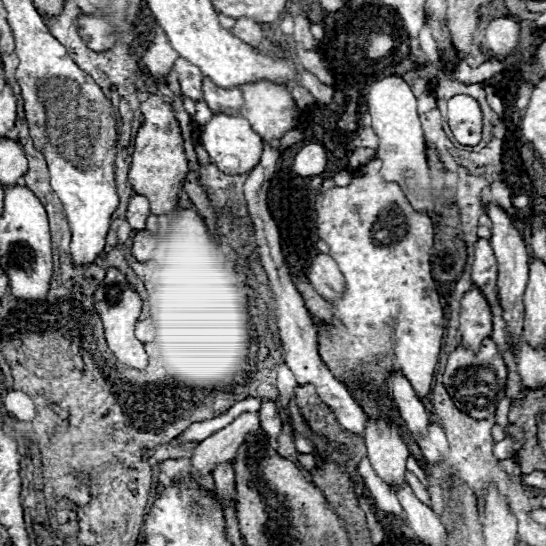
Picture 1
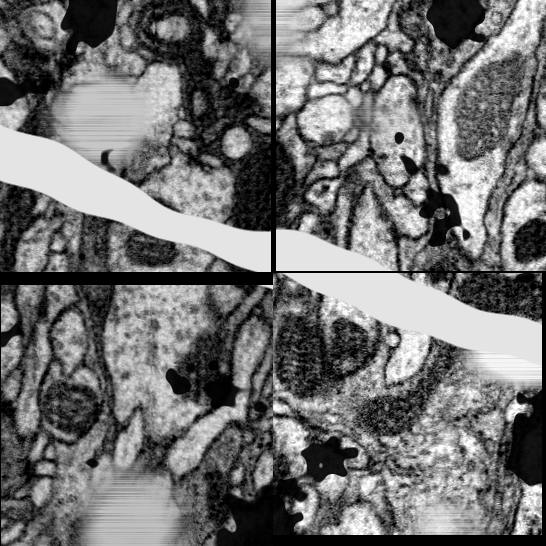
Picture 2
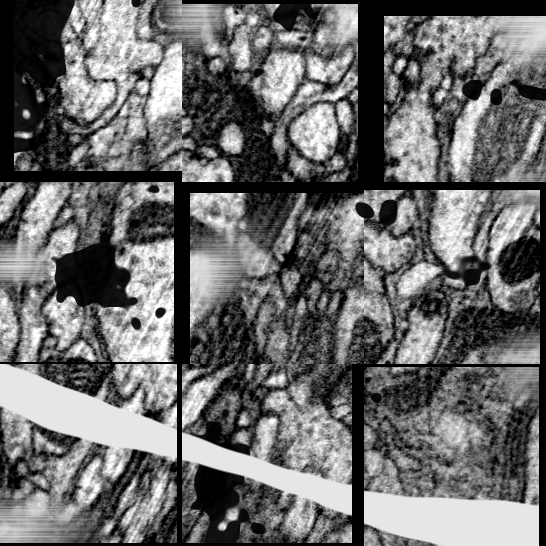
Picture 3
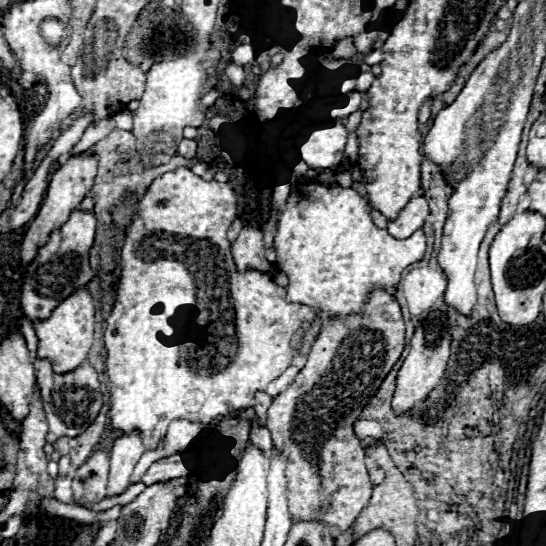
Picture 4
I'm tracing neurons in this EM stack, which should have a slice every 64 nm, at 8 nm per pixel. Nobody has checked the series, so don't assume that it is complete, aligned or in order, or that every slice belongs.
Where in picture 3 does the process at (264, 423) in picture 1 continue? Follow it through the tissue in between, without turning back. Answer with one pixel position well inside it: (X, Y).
(266, 426)

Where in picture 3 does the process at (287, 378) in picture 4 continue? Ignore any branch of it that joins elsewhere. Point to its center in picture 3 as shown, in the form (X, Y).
(280, 379)

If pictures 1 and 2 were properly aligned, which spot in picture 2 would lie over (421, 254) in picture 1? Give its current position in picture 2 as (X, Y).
(117, 265)

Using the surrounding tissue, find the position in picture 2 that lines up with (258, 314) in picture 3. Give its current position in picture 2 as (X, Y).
(241, 342)

